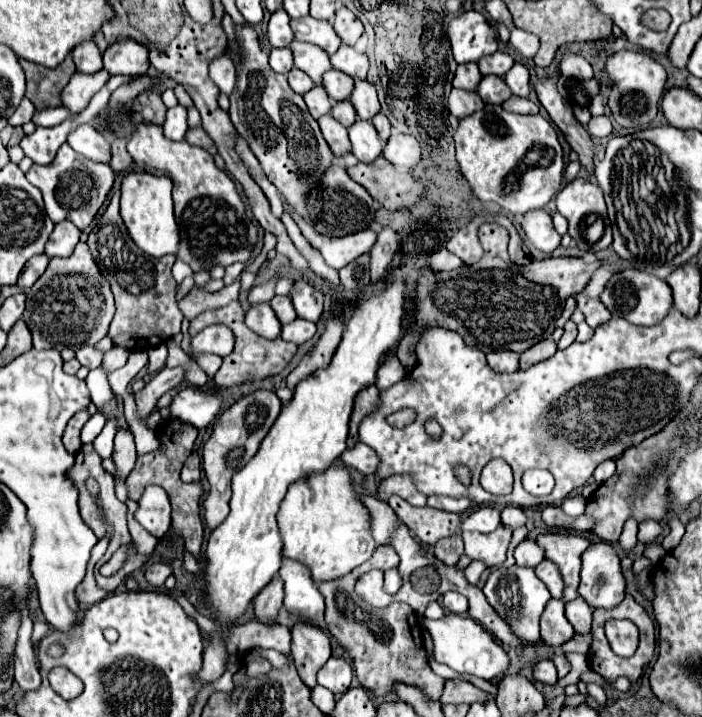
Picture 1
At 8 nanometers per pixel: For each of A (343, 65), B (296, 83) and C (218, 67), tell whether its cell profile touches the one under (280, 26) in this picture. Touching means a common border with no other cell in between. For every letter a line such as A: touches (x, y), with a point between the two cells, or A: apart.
A: apart
B: apart
C: apart

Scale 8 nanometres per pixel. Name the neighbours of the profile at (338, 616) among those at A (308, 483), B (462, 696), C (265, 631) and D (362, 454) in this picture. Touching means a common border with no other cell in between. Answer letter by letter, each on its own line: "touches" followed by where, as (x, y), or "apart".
A: touches (351, 570)
B: touches (442, 689)
C: apart
D: apart

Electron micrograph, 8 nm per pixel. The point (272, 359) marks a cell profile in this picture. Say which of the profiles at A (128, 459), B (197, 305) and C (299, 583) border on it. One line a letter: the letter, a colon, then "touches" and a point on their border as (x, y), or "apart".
A: apart
B: touches (228, 303)
C: apart

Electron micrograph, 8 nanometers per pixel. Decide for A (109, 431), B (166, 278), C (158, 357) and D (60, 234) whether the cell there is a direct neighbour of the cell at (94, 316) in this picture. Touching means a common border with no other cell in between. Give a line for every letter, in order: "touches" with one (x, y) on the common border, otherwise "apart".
A: apart
B: touches (107, 281)
C: apart
D: touches (67, 256)

